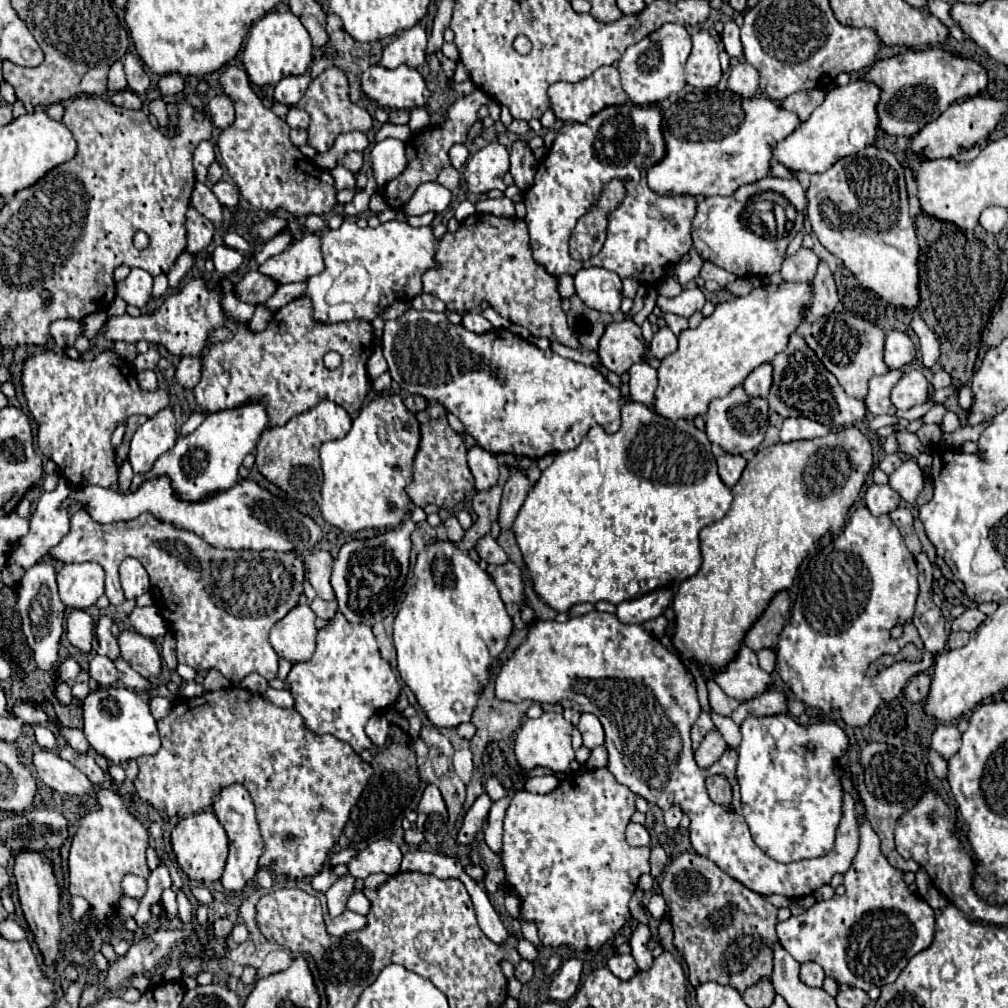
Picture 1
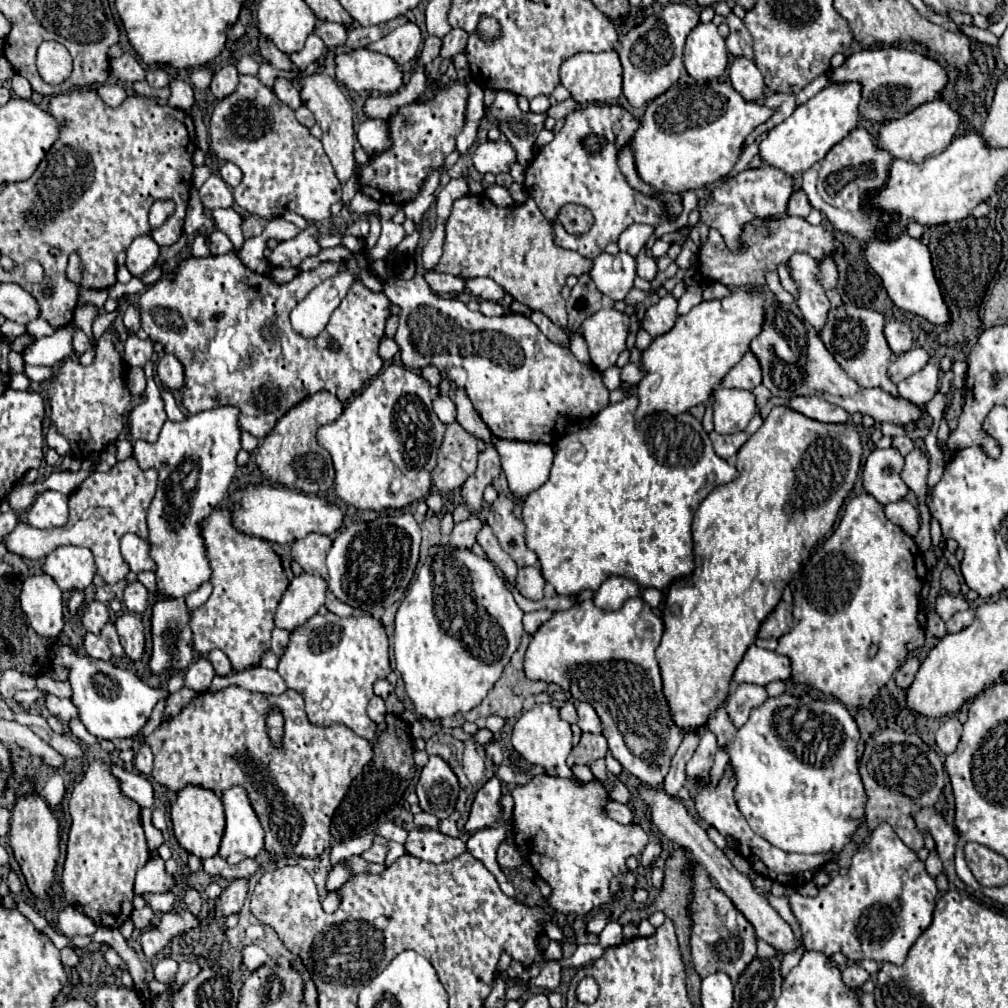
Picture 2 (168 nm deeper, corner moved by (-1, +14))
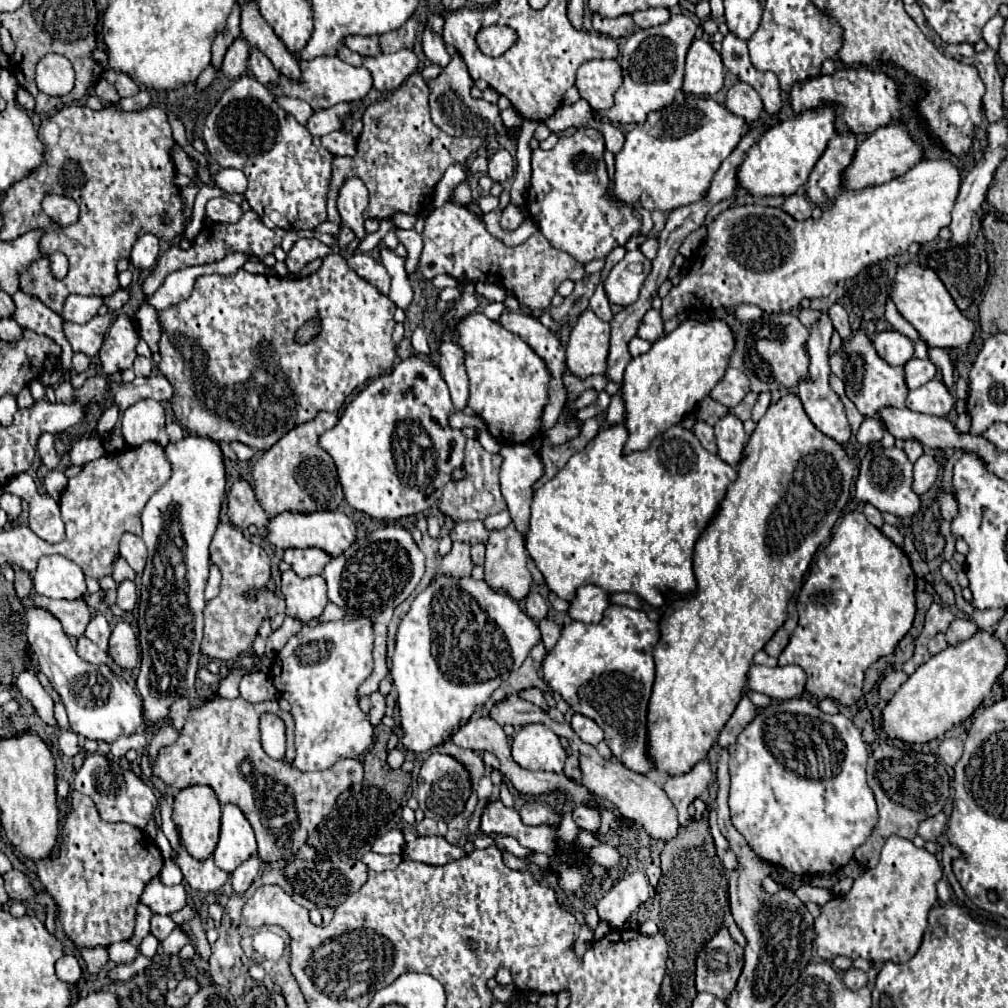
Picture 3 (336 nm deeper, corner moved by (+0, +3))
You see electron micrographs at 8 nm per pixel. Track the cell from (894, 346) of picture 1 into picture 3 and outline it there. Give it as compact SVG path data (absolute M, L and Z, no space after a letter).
M883 331L873 339L877 353L891 365L905 365L913 357L913 341L897 331Z

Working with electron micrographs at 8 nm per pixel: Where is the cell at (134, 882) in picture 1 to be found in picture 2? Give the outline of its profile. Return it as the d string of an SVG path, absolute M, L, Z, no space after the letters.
M160 856L152 858L136 874L136 894L148 894L148 892L160 894L160 892L168 892L168 890L172 890L174 884L176 884L176 878L166 872L164 860Z

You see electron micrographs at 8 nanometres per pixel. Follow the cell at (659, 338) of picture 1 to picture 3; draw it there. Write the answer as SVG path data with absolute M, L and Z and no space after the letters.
M649 309L647 315L643 317L641 325L639 325L639 331L637 335L649 343L661 339L665 335L663 331L663 317L661 317L661 311L655 311L655 309Z

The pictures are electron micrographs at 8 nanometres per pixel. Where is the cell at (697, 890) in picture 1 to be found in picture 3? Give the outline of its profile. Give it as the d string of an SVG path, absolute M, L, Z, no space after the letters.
M723 927L697 955L697 991L727 999L729 993L733 993L741 971L743 949L729 935L729 929Z

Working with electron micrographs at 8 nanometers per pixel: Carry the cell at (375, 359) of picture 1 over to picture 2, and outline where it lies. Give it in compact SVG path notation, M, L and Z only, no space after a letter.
M384 338L382 344L380 344L380 356L382 356L384 360L394 358L394 354L396 354L398 350L400 350L400 348L398 348L398 344L394 342L394 338Z

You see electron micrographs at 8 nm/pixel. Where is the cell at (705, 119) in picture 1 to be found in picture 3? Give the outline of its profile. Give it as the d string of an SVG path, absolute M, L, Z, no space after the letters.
M687 97L683 103L671 103L661 111L653 111L647 115L645 123L635 125L627 137L619 155L615 155L615 185L613 193L627 205L639 205L647 211L673 211L683 205L691 205L703 195L707 195L713 175L717 173L723 159L731 155L731 151L741 141L745 127L745 119L733 115L725 105L713 99L697 99Z

